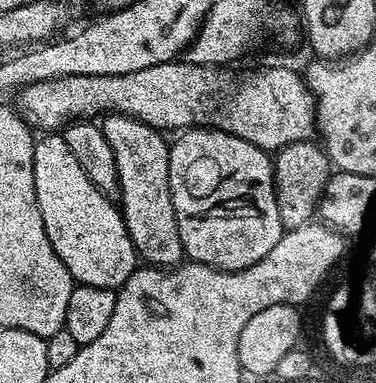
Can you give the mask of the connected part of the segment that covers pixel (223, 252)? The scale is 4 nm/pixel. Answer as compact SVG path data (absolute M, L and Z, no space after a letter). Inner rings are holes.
M196 126L180 131L176 136L179 137L175 141L172 139L169 144L168 194L172 196L173 214L176 215L177 234L180 235L184 257L197 264L218 268L220 272L236 272L245 266L253 266L253 262L261 262L261 258L265 258L265 254L269 254L269 250L273 250L273 246L277 246L277 242L285 231L281 218L277 214L272 157L264 149L237 138L232 132L221 132L211 126Z

